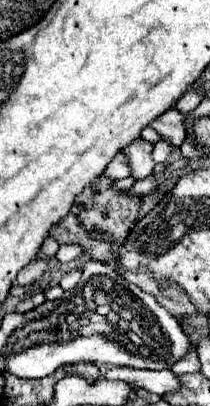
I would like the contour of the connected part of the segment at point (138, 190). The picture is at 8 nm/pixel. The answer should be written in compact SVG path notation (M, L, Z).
M152 176L150 178L146 178L144 182L136 182L132 188L130 188L130 192L128 192L128 196L146 196L146 194L150 194L154 190L154 182L152 182Z

